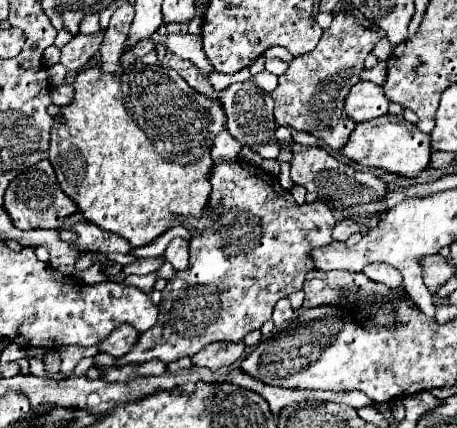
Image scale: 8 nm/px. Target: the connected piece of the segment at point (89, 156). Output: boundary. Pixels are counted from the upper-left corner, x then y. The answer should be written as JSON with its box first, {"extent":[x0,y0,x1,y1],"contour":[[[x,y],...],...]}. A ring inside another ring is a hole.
{"extent":[49,59,227,247],"contour":[[[137,59],[131,67],[121,69],[121,71],[115,71],[111,75],[103,73],[101,69],[91,69],[91,67],[85,67],[83,71],[79,71],[75,75],[75,81],[71,83],[73,85],[73,91],[75,91],[73,101],[69,105],[61,107],[61,121],[59,121],[59,117],[55,117],[55,125],[51,127],[49,161],[51,161],[53,169],[55,169],[55,175],[57,175],[57,181],[61,185],[61,189],[77,203],[79,211],[83,211],[83,215],[91,223],[97,223],[101,229],[125,237],[127,241],[131,241],[133,247],[141,247],[141,245],[151,243],[155,237],[159,237],[163,231],[167,231],[171,227],[171,215],[193,215],[193,217],[201,217],[203,207],[207,205],[207,199],[209,199],[209,193],[211,193],[209,175],[211,175],[211,167],[213,167],[213,159],[211,159],[213,139],[215,139],[215,135],[219,135],[225,129],[227,117],[225,117],[223,105],[217,99],[209,99],[207,95],[203,95],[203,93],[195,91],[193,87],[189,87],[189,83],[177,71],[173,71],[169,67],[163,67],[163,65],[147,65],[147,69],[153,71],[149,75],[147,71],[133,71],[133,67],[143,67],[143,61]],[[131,93],[137,95],[137,99],[131,99],[129,101],[129,95]],[[113,97],[119,97],[119,101],[127,101],[129,105],[115,105],[113,109],[107,109],[107,101],[109,99],[113,101]],[[177,137],[179,139],[185,139],[185,143],[181,141],[181,145],[175,145],[175,139]]]}

